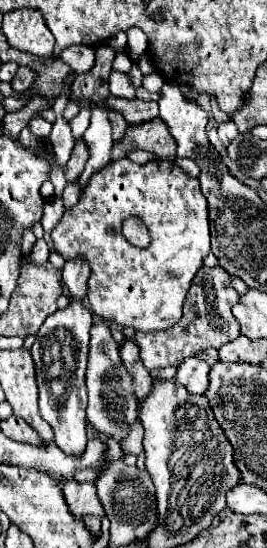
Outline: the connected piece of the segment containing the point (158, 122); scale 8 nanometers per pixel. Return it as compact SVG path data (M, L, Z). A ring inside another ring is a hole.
M157 117L147 123L129 125L125 131L125 137L113 145L111 161L119 161L127 157L127 153L133 149L151 151L159 159L173 159L177 151L177 143L169 133L167 123L161 117Z

